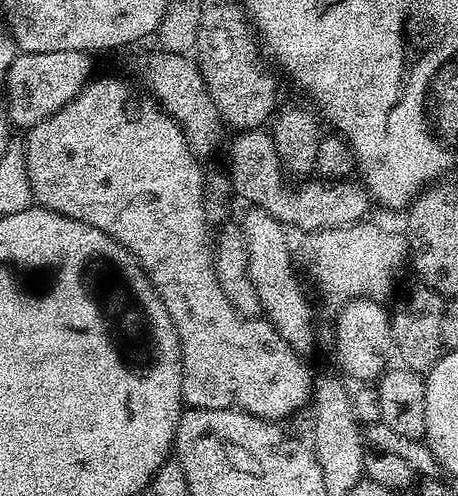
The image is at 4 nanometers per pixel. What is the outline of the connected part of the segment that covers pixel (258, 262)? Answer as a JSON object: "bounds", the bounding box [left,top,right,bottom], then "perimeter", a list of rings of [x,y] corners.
{"bounds":[239,206,317,358],"perimeter":[[[249,206],[245,217],[239,220],[245,242],[249,246],[249,277],[259,296],[264,319],[277,331],[279,338],[291,346],[291,350],[302,358],[309,358],[317,344],[317,324],[313,321],[313,308],[297,281],[293,269],[293,252],[289,249],[286,225],[280,224],[267,210]]]}

